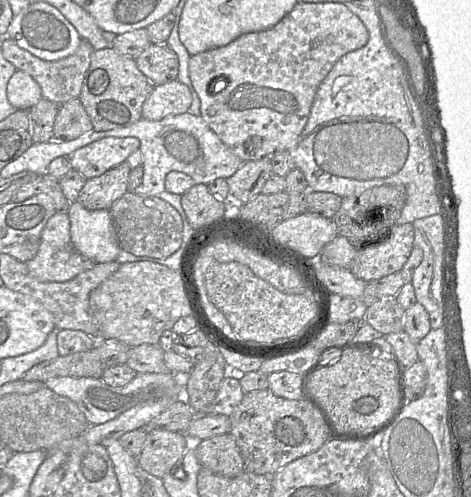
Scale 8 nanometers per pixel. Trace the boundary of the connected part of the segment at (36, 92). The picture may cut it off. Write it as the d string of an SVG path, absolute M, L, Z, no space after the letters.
M17 70L7 85L7 98L16 110L29 110L42 98L42 90L37 81L28 73Z

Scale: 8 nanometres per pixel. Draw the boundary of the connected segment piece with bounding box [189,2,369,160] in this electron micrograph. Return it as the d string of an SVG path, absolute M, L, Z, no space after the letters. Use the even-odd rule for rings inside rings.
M298 3L292 11L286 15L274 27L260 31L247 33L238 37L226 46L214 48L190 56L189 60L189 77L192 85L200 99L201 117L216 133L221 141L227 145L231 151L240 158L240 145L251 155L251 160L269 159L274 153L290 148L303 131L310 113L310 109L315 94L329 74L335 63L344 55L358 50L366 45L369 39L367 28L363 22L352 13L345 5L341 3Z

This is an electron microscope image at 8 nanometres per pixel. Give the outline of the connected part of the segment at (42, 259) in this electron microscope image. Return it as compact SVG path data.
M56 211L42 230L40 245L34 258L26 262L32 276L43 282L65 282L90 269L95 263L80 254L71 242L70 220L65 211Z

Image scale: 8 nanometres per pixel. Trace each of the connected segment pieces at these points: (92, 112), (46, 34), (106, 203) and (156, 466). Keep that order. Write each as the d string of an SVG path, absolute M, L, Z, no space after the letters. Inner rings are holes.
M112 46L94 50L84 75L79 99L94 131L125 128L142 118L142 105L154 85L137 67L135 57L118 53Z
M44 1L30 4L14 15L3 38L12 40L22 49L47 61L59 60L73 54L82 40L78 31L63 14Z
M125 161L104 174L86 179L77 201L90 210L110 209L127 191L131 167Z
M154 429L147 432L137 465L146 472L159 477L169 474L180 465L187 446L187 435L178 431Z

